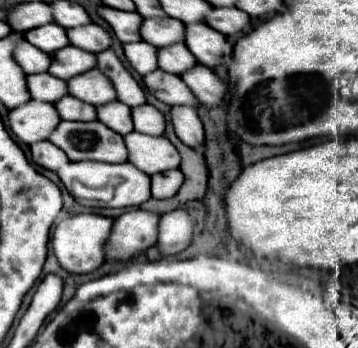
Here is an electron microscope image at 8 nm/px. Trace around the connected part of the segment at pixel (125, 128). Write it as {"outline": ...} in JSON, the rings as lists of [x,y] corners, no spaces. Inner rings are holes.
{"outline":[[[112,101],[106,105],[96,107],[98,111],[98,121],[102,121],[104,125],[108,125],[110,129],[114,129],[120,135],[126,135],[132,129],[132,121],[130,121],[130,107],[122,105],[120,101]]]}

